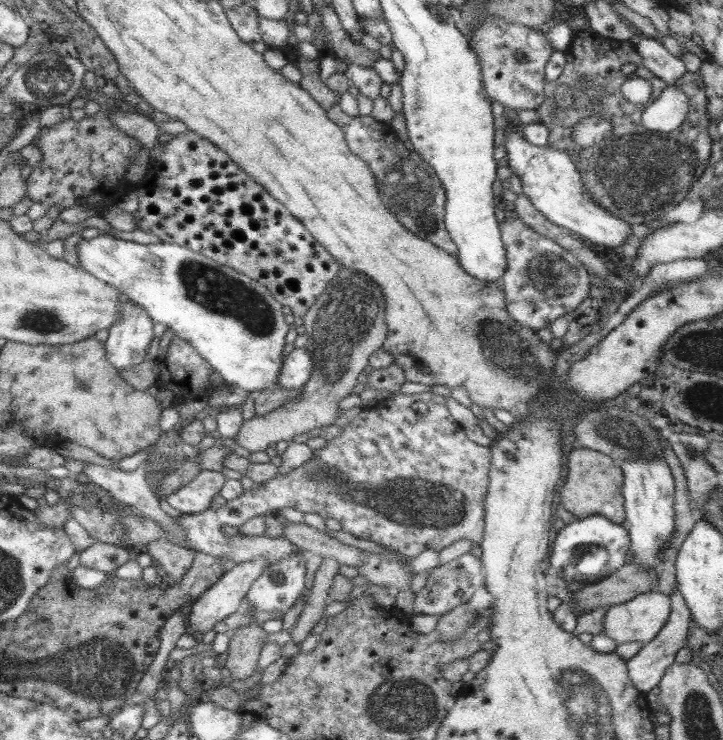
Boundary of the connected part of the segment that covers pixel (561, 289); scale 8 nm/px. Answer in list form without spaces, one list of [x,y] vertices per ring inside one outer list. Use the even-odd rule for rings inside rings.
[[[515,213],[504,220],[500,228],[507,267],[497,283],[504,291],[508,316],[516,324],[534,332],[550,328],[552,322],[574,310],[588,296],[591,279],[589,271],[576,255],[537,234]]]

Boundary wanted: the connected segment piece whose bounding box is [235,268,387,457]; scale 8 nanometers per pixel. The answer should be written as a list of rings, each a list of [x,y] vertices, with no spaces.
[[[347,268],[339,270],[339,274],[328,283],[324,292],[316,299],[315,304],[306,312],[302,320],[307,336],[304,348],[313,358],[315,367],[299,395],[282,406],[276,407],[276,410],[243,421],[235,439],[238,446],[249,450],[254,457],[262,457],[263,451],[271,442],[277,443],[280,440],[291,442],[297,434],[339,423],[338,416],[342,410],[338,407],[338,403],[353,394],[352,390],[357,384],[356,378],[369,365],[371,354],[386,340],[386,303],[380,285],[365,274]]]

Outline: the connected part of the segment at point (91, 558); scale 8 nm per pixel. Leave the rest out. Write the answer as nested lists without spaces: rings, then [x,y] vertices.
[[[96,542],[83,550],[79,555],[79,561],[86,568],[95,568],[108,573],[128,562],[130,558],[129,548],[122,548],[115,544]]]

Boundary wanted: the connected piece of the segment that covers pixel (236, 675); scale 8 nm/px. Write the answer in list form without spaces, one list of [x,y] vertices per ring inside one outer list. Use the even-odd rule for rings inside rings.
[[[249,623],[246,627],[240,627],[234,629],[233,633],[230,635],[229,648],[228,648],[228,660],[226,662],[225,668],[232,674],[232,679],[234,681],[244,680],[250,677],[255,671],[257,671],[259,655],[262,650],[262,644],[268,636],[268,633],[262,629],[262,624],[260,623]]]

